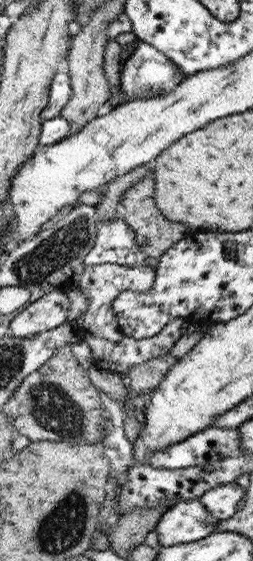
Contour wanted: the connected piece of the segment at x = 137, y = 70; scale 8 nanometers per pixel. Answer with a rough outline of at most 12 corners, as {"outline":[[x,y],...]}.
{"outline":[[139,41],[122,65],[127,102],[165,95],[186,78]]}

